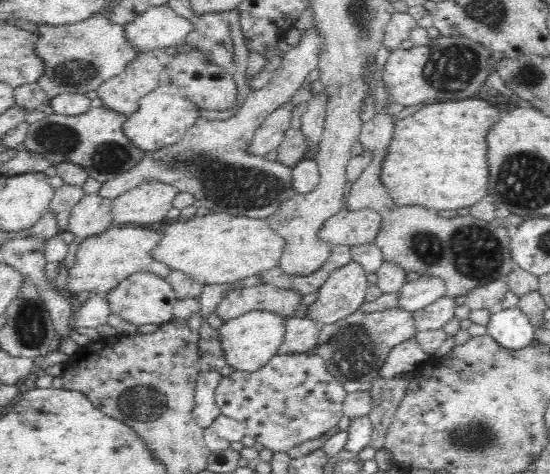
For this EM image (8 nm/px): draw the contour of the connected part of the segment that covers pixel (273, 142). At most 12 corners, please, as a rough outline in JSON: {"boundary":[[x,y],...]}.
{"boundary":[[288,101],[256,129],[248,151],[275,150],[290,129],[296,106]]}

